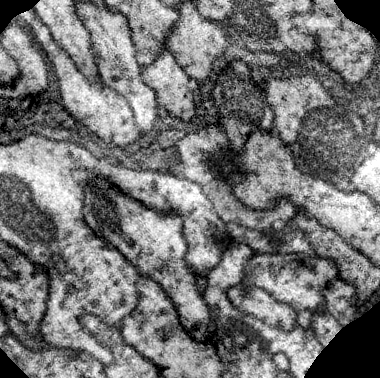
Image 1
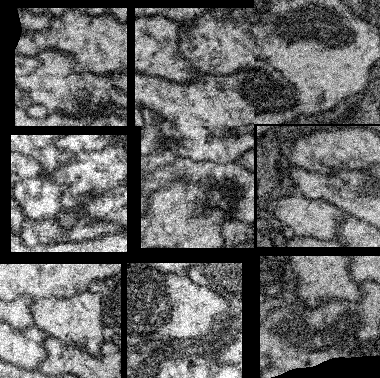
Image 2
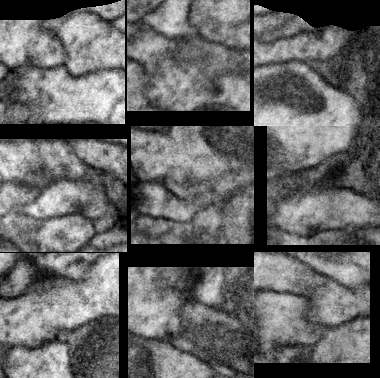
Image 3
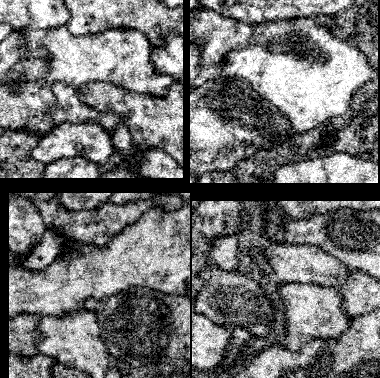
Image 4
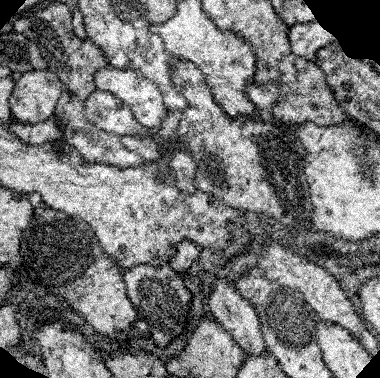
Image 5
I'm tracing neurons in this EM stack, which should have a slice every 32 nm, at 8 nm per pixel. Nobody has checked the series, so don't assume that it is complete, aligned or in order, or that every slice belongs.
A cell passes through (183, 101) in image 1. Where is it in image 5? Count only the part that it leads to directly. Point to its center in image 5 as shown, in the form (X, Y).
(229, 308)

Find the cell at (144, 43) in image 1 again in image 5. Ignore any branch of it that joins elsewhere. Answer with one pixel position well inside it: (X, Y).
(261, 375)

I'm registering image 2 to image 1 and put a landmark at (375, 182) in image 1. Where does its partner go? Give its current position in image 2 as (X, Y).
(78, 310)

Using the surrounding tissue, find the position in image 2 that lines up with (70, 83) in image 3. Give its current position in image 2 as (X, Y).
(117, 31)

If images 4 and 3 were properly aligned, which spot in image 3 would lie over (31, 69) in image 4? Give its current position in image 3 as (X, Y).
(29, 109)

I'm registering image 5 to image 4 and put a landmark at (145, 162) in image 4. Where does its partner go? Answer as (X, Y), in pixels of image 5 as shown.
(173, 153)

